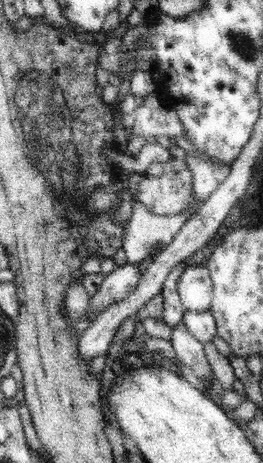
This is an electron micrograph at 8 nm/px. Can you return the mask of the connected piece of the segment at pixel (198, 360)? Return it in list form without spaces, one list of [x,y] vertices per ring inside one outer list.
[[[180,321],[172,330],[172,342],[178,358],[182,360],[182,365],[191,367],[196,377],[201,381],[200,385],[210,387],[215,377],[209,368],[210,364],[204,353],[203,343],[196,340],[192,333],[186,328],[184,321]]]

